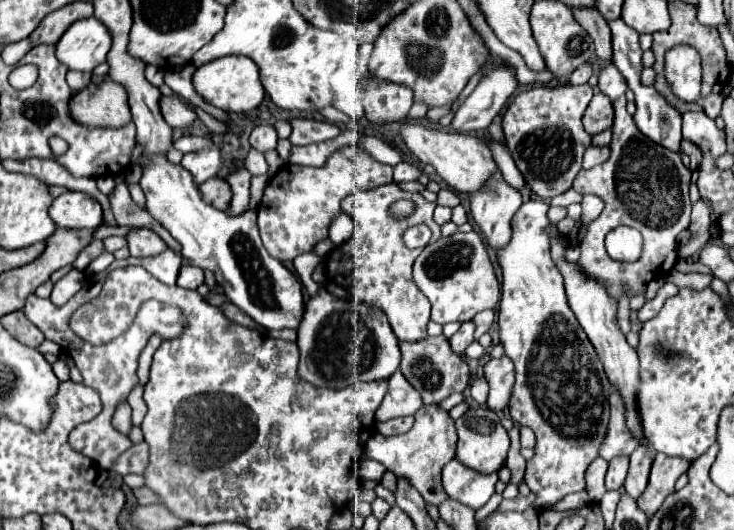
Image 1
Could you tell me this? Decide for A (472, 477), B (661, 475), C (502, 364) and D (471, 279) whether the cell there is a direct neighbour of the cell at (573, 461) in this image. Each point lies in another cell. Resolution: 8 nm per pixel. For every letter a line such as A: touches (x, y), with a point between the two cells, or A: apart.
A: apart
B: apart
C: touches (514, 380)
D: touches (499, 295)

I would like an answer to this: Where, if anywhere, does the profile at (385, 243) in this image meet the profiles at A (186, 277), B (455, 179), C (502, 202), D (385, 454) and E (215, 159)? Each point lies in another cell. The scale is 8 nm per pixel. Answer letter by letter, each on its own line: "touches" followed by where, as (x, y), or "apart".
A: apart
B: apart
C: apart
D: apart
E: apart

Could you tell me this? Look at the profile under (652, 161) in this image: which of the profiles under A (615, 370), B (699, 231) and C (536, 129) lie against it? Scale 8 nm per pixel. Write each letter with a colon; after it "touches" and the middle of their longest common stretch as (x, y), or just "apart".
A: touches (597, 279)
B: touches (690, 217)
C: touches (575, 178)

